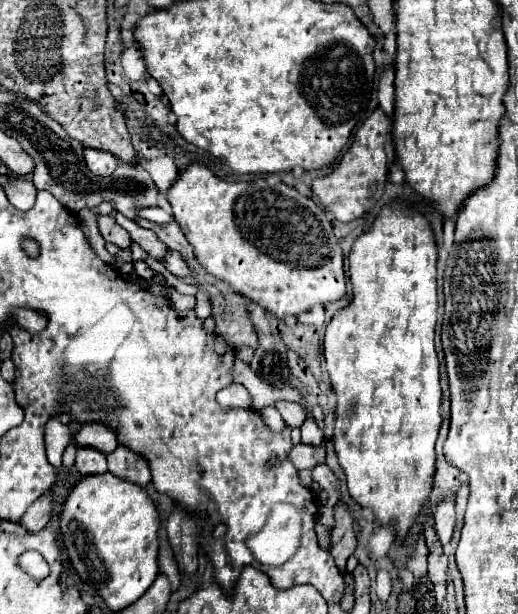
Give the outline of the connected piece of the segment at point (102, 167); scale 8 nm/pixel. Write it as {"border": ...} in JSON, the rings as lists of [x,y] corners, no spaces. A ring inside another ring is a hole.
{"border":[[[84,149],[84,161],[86,161],[88,169],[100,177],[112,175],[112,171],[120,163],[120,159],[116,159],[116,155],[112,155],[110,151],[100,151],[100,149]]]}

